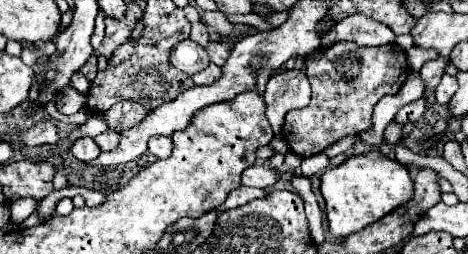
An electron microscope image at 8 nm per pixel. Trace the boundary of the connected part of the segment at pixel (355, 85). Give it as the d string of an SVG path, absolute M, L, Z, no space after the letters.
M336 43L306 57L306 75L312 85L312 101L304 109L290 111L282 127L284 141L300 157L322 153L342 137L366 131L372 125L374 105L384 95L400 91L410 75L410 65L398 45L360 47L356 43Z

